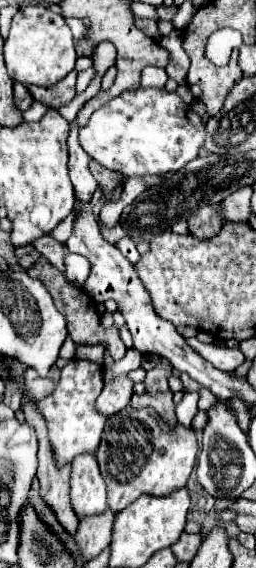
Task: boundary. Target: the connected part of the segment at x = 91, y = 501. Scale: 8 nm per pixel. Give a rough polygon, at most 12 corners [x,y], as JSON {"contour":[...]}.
{"contour":[[93,453],[73,459],[77,517],[105,509],[105,479]]}

